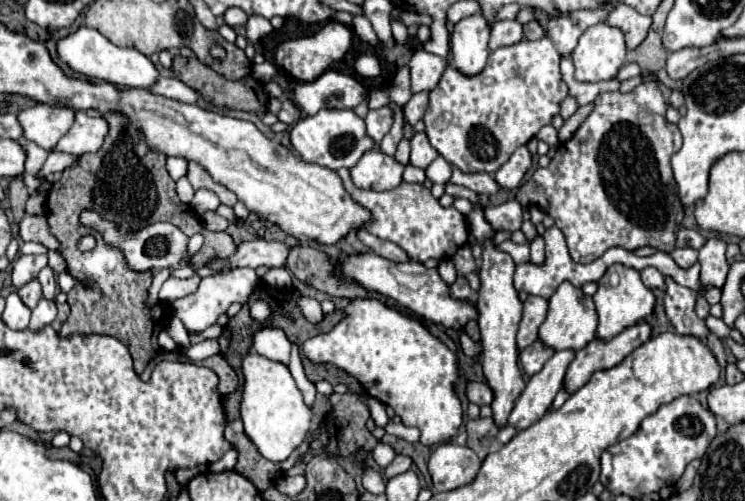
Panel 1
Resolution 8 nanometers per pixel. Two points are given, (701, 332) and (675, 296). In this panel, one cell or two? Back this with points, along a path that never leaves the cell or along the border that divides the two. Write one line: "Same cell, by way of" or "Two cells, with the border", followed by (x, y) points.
Same cell, by way of (689, 310)

